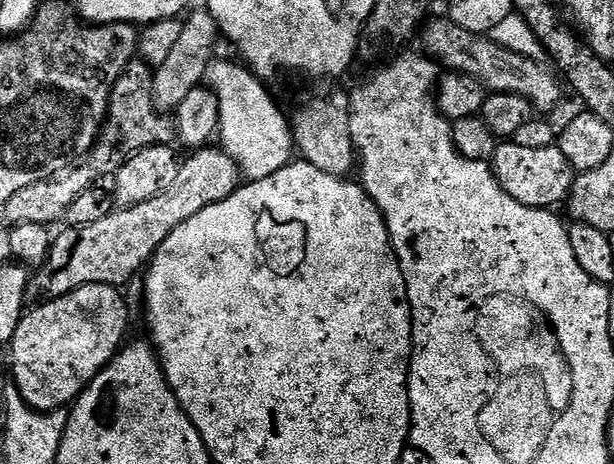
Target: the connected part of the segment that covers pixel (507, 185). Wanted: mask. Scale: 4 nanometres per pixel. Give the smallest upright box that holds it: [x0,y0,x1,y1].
[492,140,576,208]

